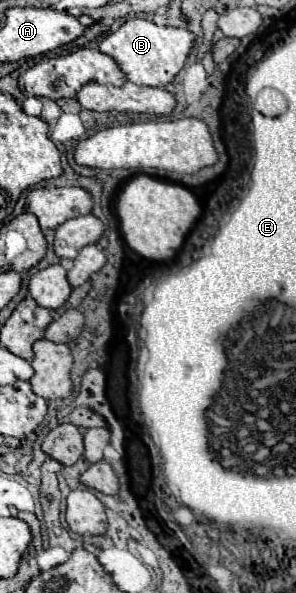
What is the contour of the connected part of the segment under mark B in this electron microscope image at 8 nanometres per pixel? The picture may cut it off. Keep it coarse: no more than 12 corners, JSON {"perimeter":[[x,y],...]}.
{"perimeter":[[131,18],[99,42],[127,82],[163,88],[195,34]]}

